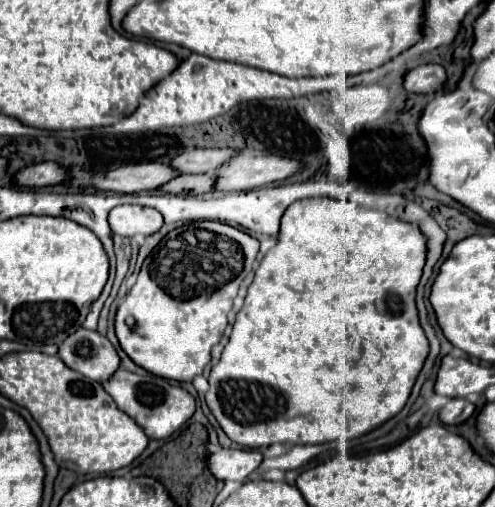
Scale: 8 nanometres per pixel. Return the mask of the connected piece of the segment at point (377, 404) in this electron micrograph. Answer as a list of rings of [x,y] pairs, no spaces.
[[[329,197],[299,199],[297,203],[291,203],[281,217],[279,241],[273,249],[267,251],[261,265],[257,267],[253,285],[247,289],[245,305],[237,313],[237,319],[233,323],[229,343],[225,345],[219,363],[211,369],[209,375],[209,391],[205,393],[205,401],[211,413],[215,415],[215,419],[219,421],[219,425],[223,427],[223,431],[227,433],[227,437],[251,449],[267,447],[273,443],[319,445],[337,439],[361,437],[377,429],[381,423],[389,421],[393,415],[397,415],[405,407],[413,383],[421,373],[425,359],[429,355],[429,341],[419,325],[419,315],[415,305],[417,285],[425,267],[425,251],[427,251],[425,235],[421,235],[421,229],[417,225],[405,223],[383,211],[375,211],[369,207],[361,207],[357,203],[329,199]]]

